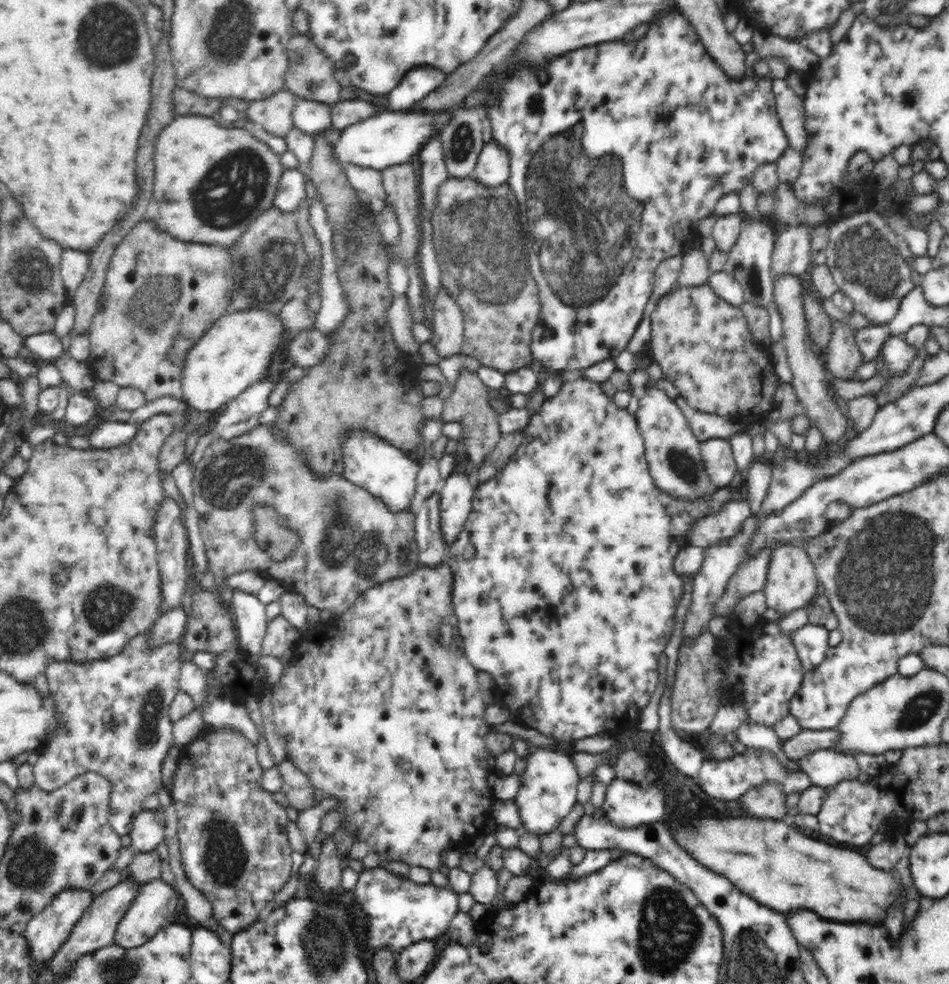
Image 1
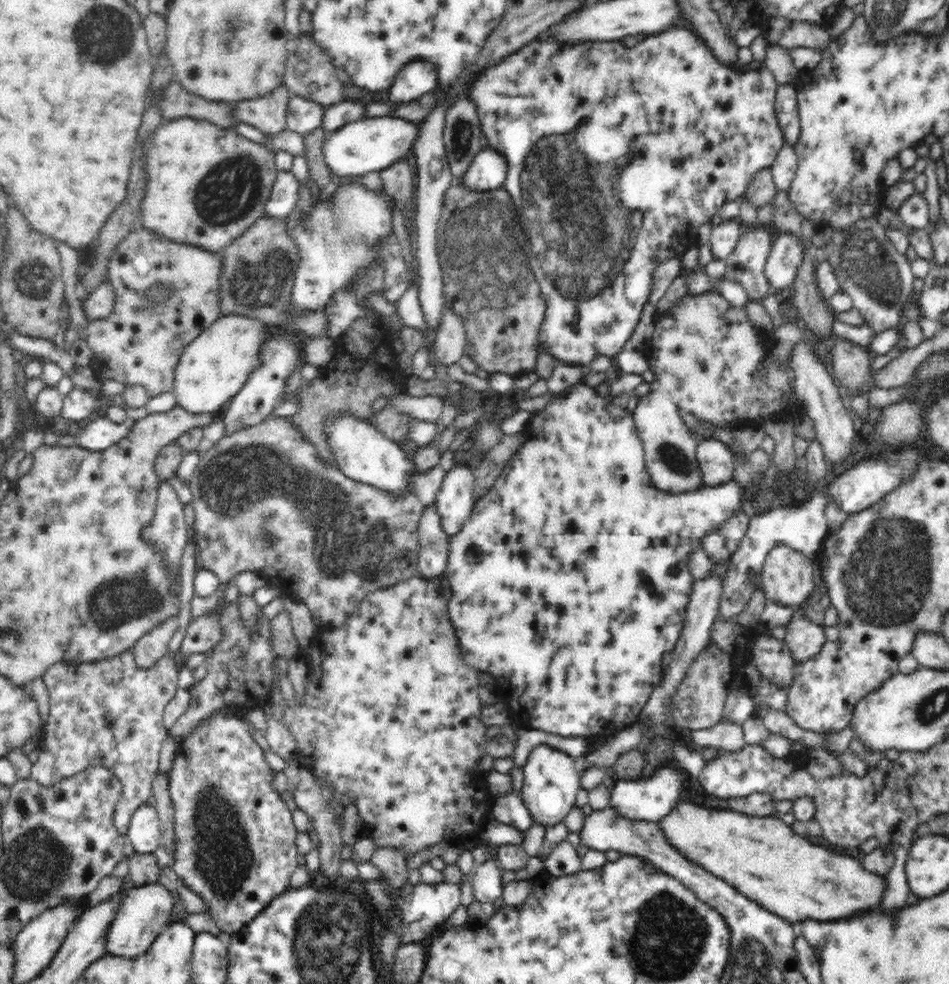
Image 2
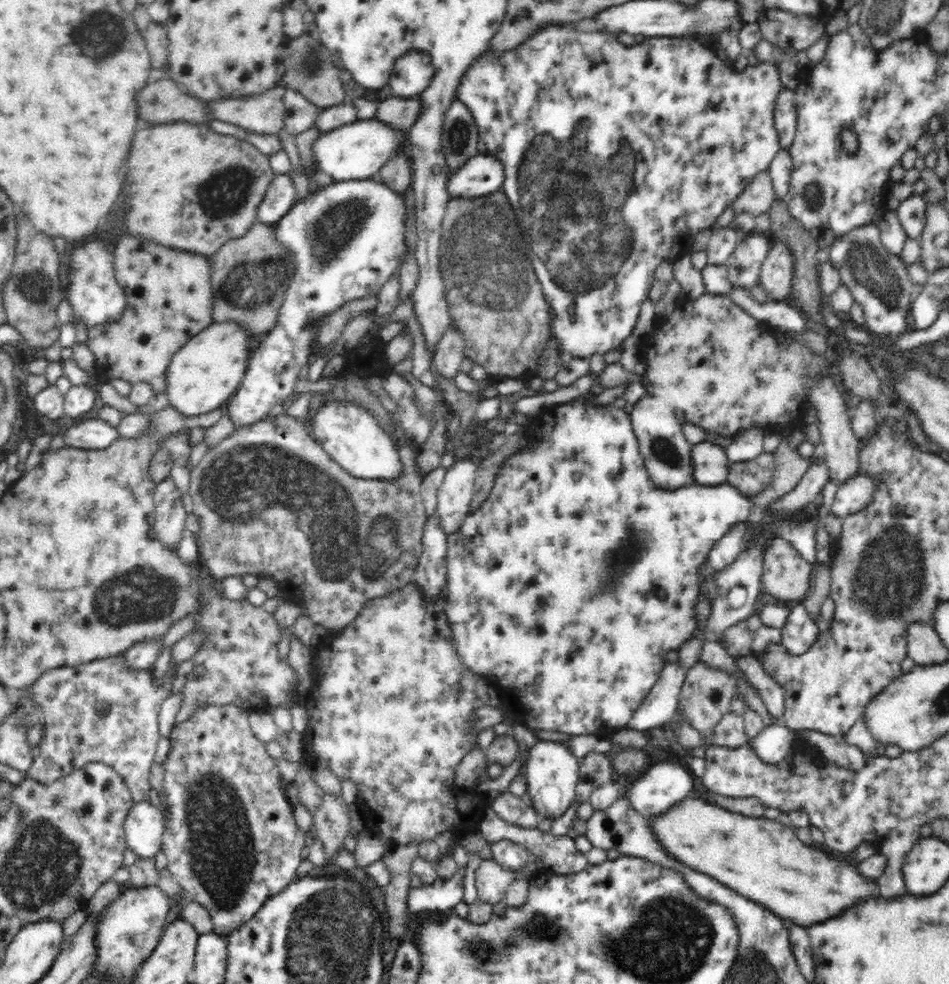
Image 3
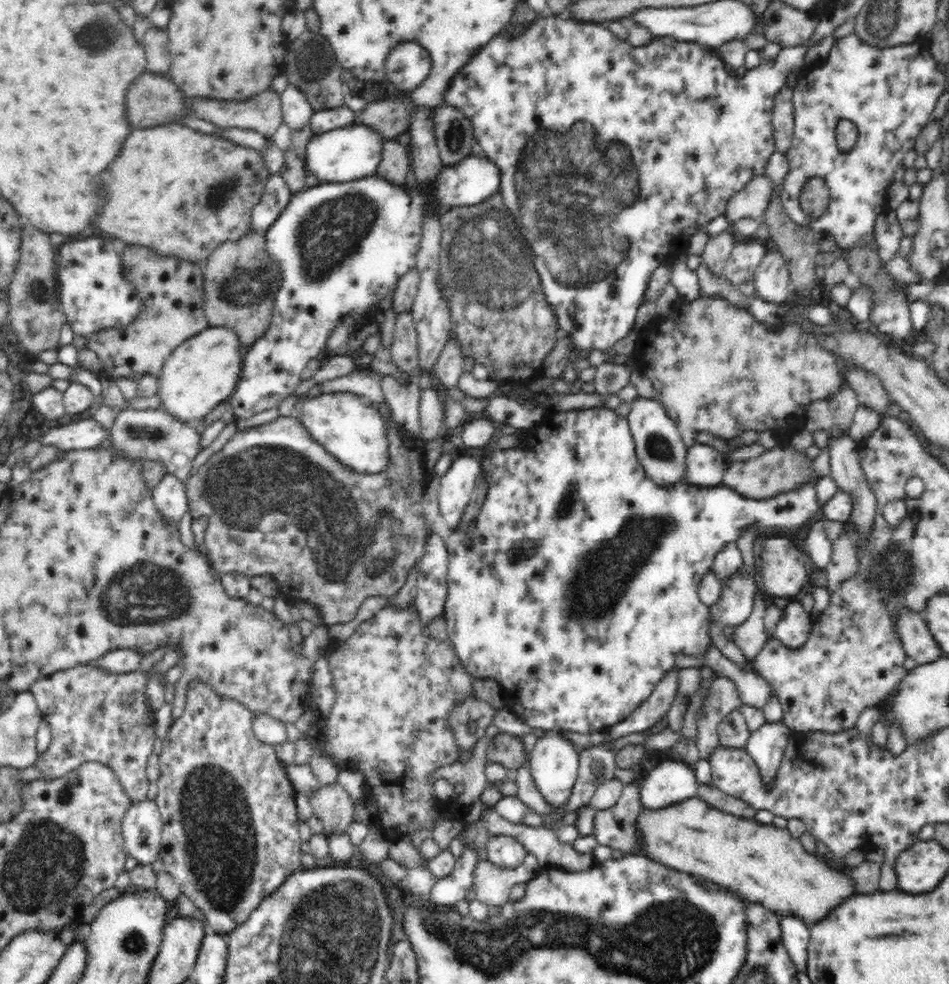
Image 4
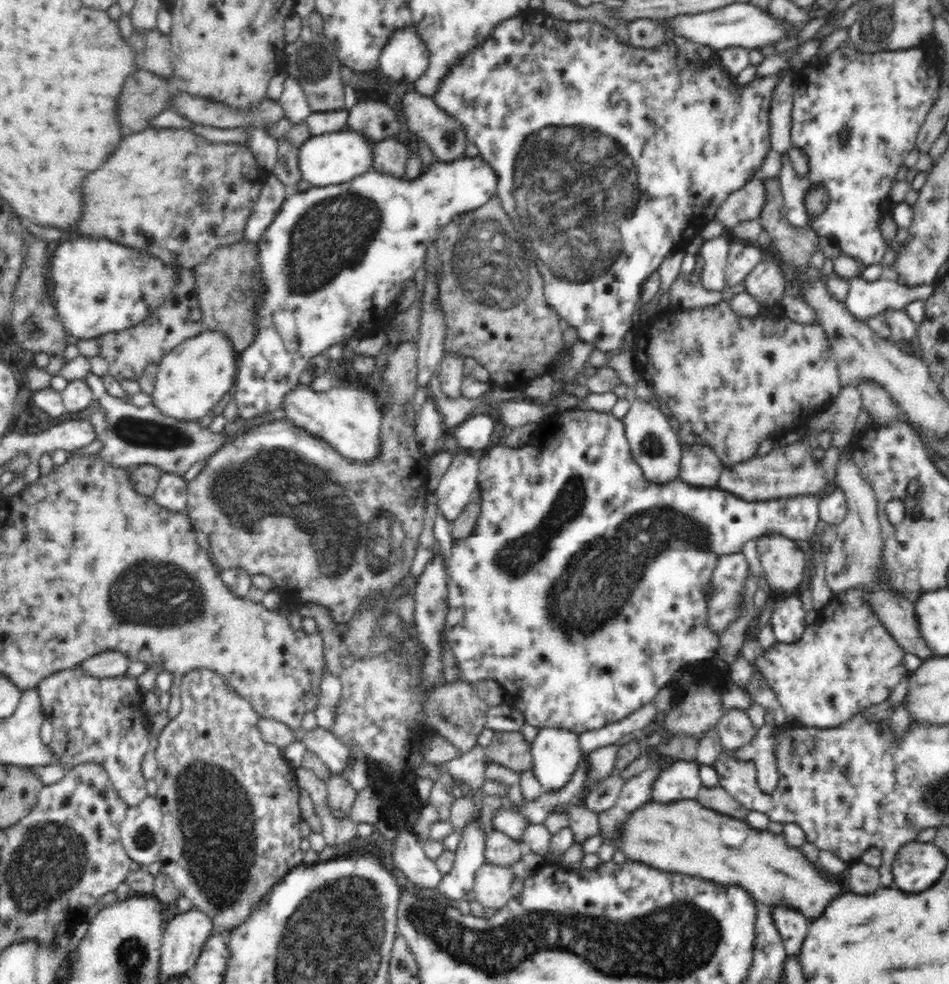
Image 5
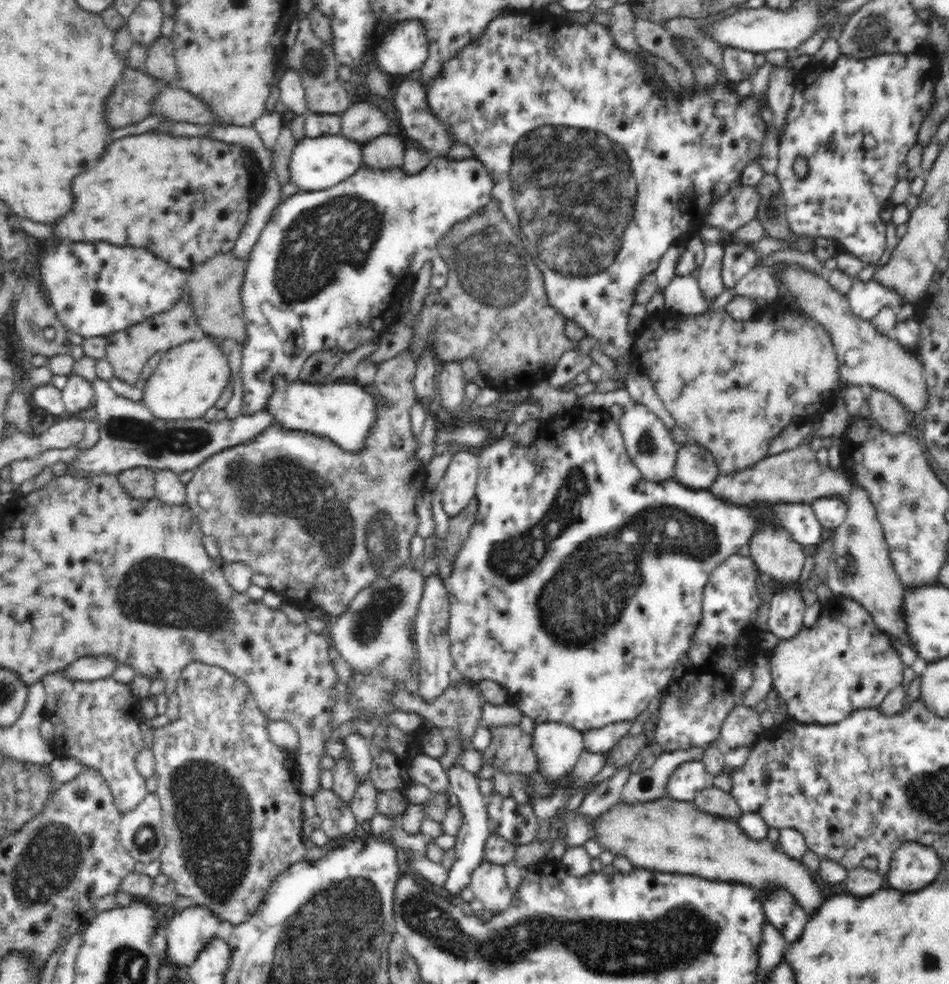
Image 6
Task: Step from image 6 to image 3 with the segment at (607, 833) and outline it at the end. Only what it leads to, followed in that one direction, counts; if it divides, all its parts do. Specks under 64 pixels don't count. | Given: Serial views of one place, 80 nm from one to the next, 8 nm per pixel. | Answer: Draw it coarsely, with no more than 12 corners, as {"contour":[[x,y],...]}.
{"contour":[[696,798],[648,819],[684,866],[788,924],[874,896],[779,819]]}

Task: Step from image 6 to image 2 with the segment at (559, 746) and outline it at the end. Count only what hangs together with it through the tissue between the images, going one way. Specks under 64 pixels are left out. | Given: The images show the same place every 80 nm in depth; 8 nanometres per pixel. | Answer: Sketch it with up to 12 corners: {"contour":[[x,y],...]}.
{"contour":[[538,745],[518,796],[533,825],[562,823],[582,773],[561,749]]}

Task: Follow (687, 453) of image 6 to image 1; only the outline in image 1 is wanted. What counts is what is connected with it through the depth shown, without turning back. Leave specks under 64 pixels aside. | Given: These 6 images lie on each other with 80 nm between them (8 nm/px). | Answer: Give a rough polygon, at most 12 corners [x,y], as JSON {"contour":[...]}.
{"contour":[[727,439],[699,445],[714,486],[739,482],[741,474]]}

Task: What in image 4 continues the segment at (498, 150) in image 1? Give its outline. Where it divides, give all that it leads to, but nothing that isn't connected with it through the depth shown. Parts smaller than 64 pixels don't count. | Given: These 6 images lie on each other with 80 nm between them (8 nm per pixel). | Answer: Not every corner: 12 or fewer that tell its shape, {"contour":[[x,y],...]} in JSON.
{"contour":[[492,160],[430,196],[376,174],[294,193],[282,270],[245,350],[236,420],[278,408],[344,314],[417,266],[429,214],[499,192]]}

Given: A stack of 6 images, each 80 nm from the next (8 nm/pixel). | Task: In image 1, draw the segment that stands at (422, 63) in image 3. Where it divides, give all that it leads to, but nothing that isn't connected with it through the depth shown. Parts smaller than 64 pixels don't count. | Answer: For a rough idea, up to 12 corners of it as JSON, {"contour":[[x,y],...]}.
{"contour":[[434,67],[408,71],[390,92],[390,110],[410,109],[446,82]]}

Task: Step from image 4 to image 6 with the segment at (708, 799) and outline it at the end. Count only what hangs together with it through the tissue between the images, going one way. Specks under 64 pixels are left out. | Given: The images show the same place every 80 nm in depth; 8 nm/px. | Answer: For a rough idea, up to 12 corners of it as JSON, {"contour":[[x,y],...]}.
{"contour":[[708,786],[696,798],[698,810],[738,820],[743,810],[724,790]]}

